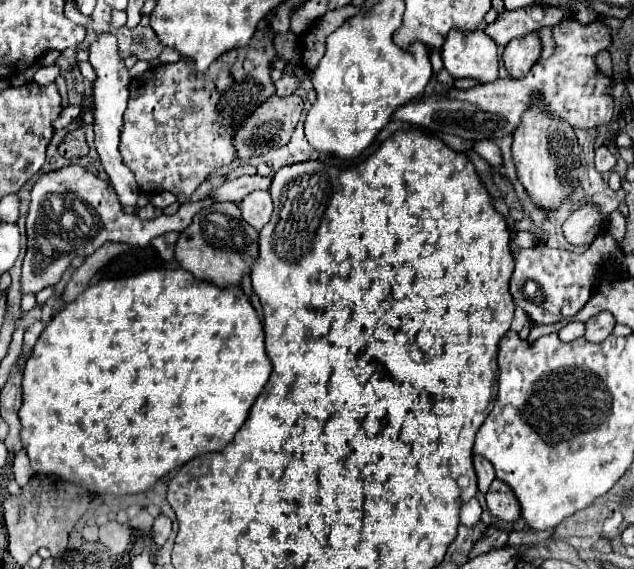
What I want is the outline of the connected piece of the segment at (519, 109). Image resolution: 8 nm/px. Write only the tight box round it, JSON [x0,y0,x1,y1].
[397,17,615,141]

